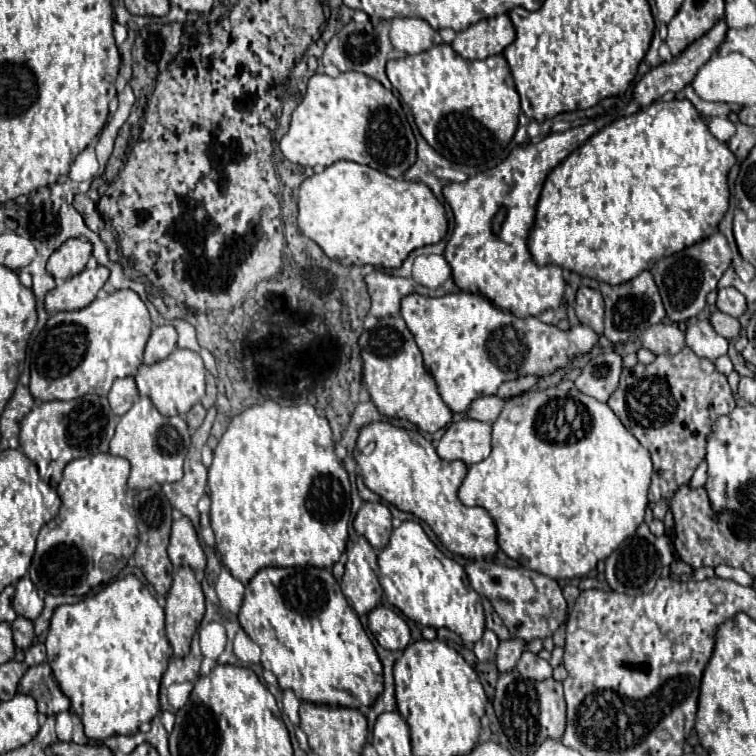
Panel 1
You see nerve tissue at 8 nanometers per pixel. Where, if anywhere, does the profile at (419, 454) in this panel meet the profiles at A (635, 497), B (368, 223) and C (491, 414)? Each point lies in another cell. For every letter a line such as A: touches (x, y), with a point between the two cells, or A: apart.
A: touches (479, 507)
B: apart
C: apart

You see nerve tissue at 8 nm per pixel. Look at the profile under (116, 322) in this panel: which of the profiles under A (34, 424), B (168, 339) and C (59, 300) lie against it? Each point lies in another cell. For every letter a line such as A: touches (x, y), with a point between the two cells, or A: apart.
A: touches (71, 398)
B: touches (145, 348)
C: touches (74, 309)

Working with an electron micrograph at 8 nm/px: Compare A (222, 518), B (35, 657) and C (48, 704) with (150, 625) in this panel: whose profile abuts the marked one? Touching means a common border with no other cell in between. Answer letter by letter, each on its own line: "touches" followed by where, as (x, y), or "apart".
A: apart
B: touches (45, 651)
C: touches (58, 685)

